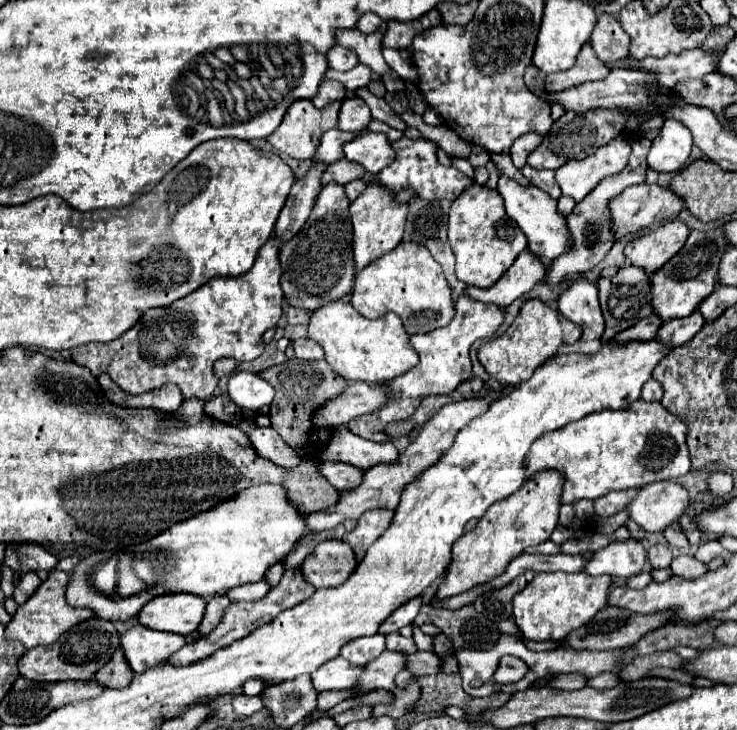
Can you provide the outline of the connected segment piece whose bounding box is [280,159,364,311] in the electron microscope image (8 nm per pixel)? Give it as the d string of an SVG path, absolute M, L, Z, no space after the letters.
M340 159L340 161L334 161L332 165L326 165L322 173L324 187L316 197L316 203L312 207L312 213L306 225L298 231L298 235L292 241L282 245L280 285L292 307L314 311L318 307L324 307L330 301L342 299L352 289L354 265L352 265L352 223L350 223L350 213L348 213L350 201L342 185L354 179L360 179L362 175L364 175L364 167L348 159Z

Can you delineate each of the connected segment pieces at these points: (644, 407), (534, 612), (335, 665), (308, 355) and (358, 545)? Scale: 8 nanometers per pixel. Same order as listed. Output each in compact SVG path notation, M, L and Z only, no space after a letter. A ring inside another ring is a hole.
M642 399L628 405L628 409L620 411L600 411L584 417L584 421L574 421L572 425L564 425L564 429L556 429L556 433L544 433L540 437L528 457L526 457L526 477L532 477L542 469L556 469L564 473L564 495L562 503L574 503L578 499L596 499L610 491L622 489L640 489L642 485L660 481L660 479L676 479L686 475L690 467L688 447L686 447L686 425L668 413L660 403L646 403Z
M536 573L524 591L514 595L514 621L522 635L530 641L564 639L572 629L586 625L598 609L608 605L612 577L588 573Z
M334 657L332 661L326 661L310 677L312 677L312 685L318 693L340 691L340 689L350 689L362 671L364 671L364 667L352 665L342 657Z
M308 337L294 339L292 347L294 347L294 355L300 357L300 359L322 359L324 357L322 347L316 341L308 339Z
M370 509L358 519L358 525L352 533L344 535L344 541L354 549L358 561L364 557L366 549L388 529L392 523L394 511L388 509Z

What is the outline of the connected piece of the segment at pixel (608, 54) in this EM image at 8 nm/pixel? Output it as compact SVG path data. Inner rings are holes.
M602 13L598 15L596 29L592 31L592 37L590 37L590 45L604 63L614 63L628 57L630 37L620 27L614 15Z

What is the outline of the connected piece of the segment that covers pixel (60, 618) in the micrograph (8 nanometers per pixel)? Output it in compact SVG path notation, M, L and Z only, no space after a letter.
M52 571L48 581L44 581L36 589L36 593L24 605L18 607L12 621L6 625L4 637L12 639L12 641L20 641L26 649L32 649L32 647L38 647L38 645L52 645L70 627L78 625L80 621L90 619L92 613L88 609L74 609L66 603L66 597L64 597L66 585L68 585L68 573Z

